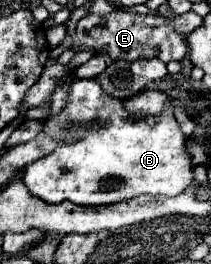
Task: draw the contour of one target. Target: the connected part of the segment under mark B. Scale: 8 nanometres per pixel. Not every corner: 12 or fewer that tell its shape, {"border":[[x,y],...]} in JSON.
{"border":[[76,80],[44,124],[94,130],[26,166],[50,204],[108,206],[194,184],[172,110],[130,122]]}

